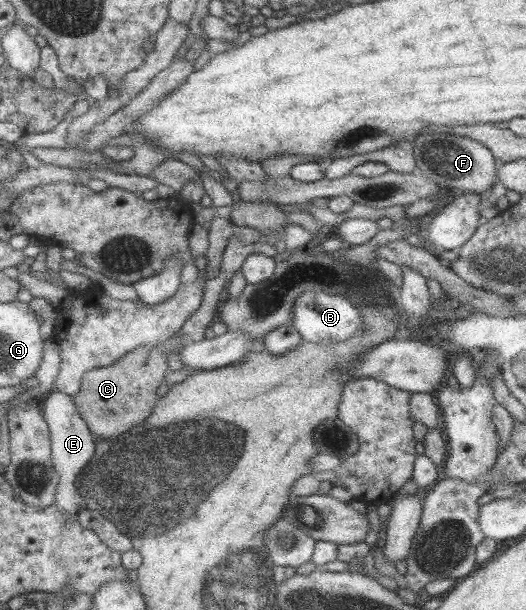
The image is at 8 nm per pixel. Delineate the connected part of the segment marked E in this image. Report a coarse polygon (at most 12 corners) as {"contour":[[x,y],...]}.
{"contour":[[74,397],[44,401],[57,502],[66,514],[86,507],[77,480],[96,454],[96,435]]}

